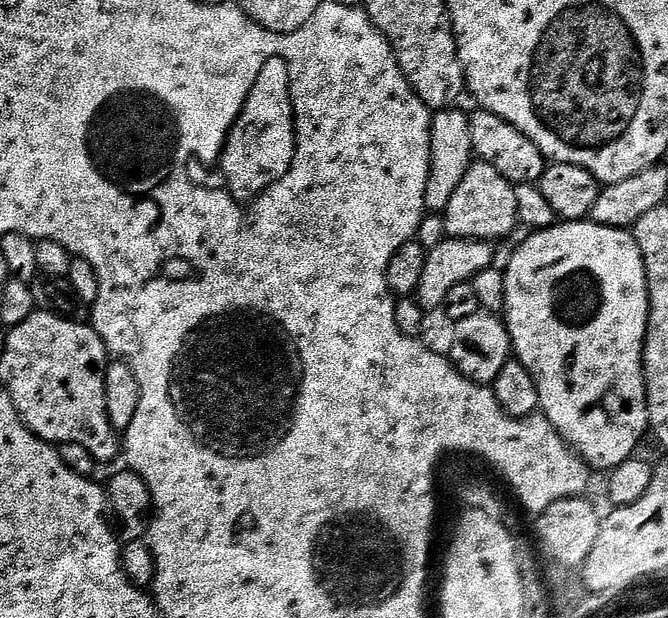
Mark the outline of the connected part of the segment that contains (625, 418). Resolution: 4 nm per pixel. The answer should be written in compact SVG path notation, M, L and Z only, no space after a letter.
M557 222L551 228L541 228L528 234L517 246L516 253L509 258L508 268L505 267L503 273L506 278L506 306L502 319L508 325L515 359L526 366L526 370L530 370L530 378L534 378L534 386L538 386L539 411L576 451L576 455L584 459L589 469L611 470L633 459L637 455L636 447L640 439L644 432L649 431L648 391L644 385L644 341L648 338L648 275L635 235L623 228L607 228L591 222Z

